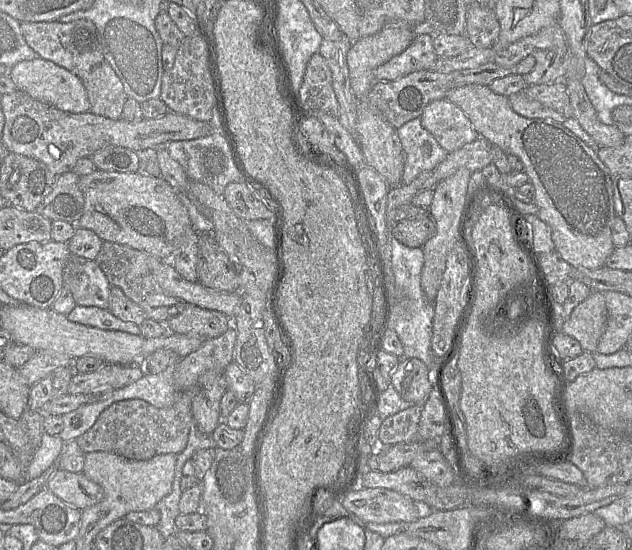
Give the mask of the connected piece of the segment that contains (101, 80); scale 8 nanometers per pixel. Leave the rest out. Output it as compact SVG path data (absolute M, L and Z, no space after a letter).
M105 60L81 80L87 92L91 112L114 120L122 118L128 95L121 80Z

